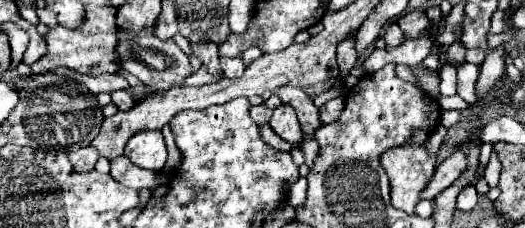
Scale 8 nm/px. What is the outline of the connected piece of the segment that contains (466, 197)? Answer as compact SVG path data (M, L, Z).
M471 185L471 187L467 187L467 189L463 189L459 193L459 197L457 197L457 209L459 211L471 211L477 205L477 199L479 199L479 195L477 195L475 187Z

